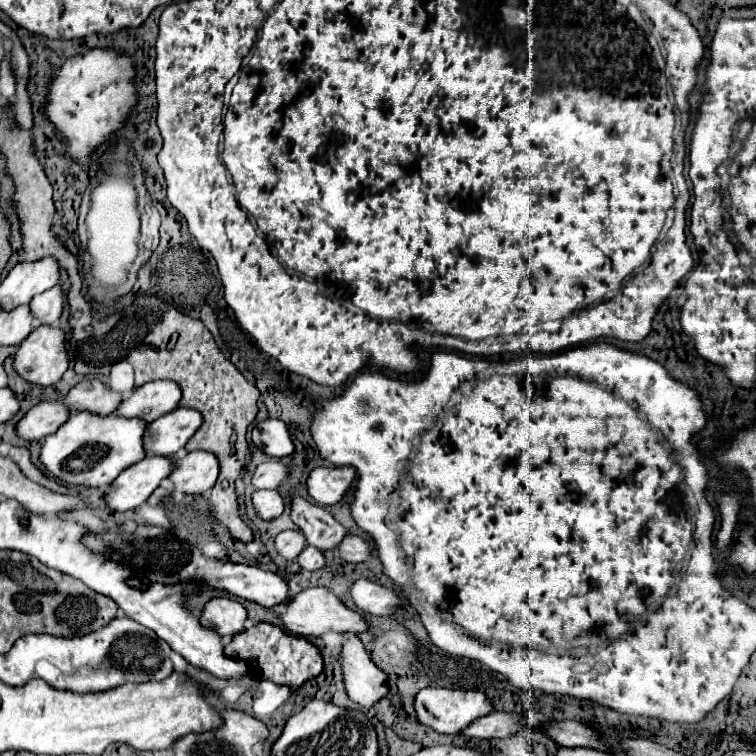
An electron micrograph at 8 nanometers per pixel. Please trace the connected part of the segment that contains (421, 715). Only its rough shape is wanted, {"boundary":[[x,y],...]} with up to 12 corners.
{"boundary":[[426,687],[414,701],[420,723],[460,733],[492,713],[482,691]]}

